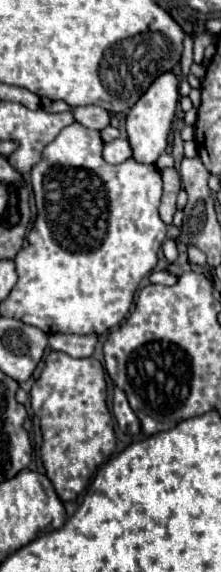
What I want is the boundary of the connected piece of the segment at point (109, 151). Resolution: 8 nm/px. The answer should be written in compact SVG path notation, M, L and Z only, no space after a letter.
M119 137L119 139L111 141L111 143L107 143L105 149L103 149L105 161L113 163L113 165L127 161L131 155L133 155L133 151L131 151L131 145L129 145L129 141L125 137Z

